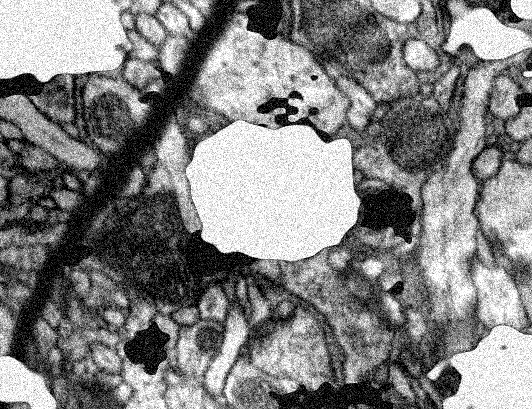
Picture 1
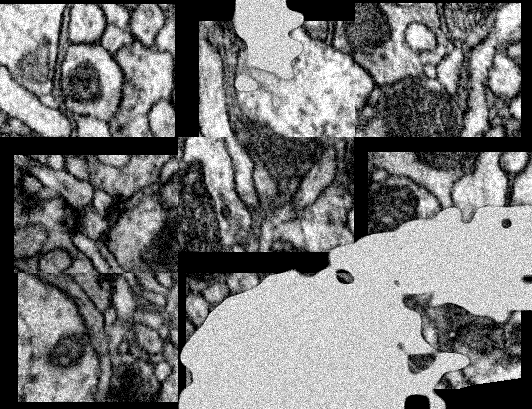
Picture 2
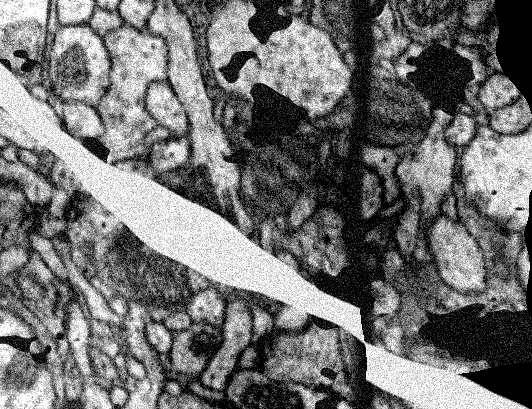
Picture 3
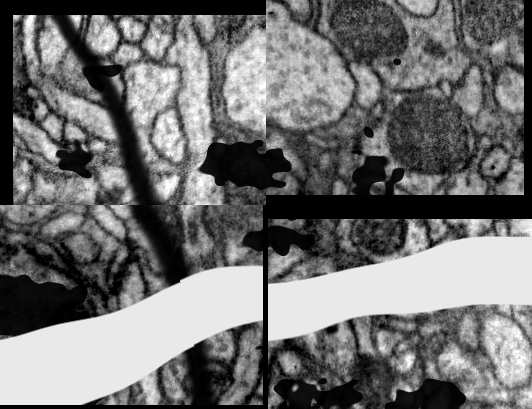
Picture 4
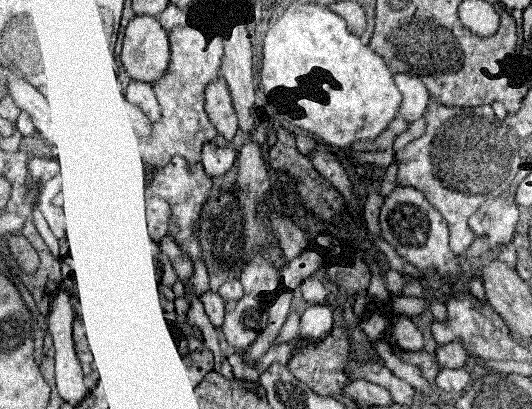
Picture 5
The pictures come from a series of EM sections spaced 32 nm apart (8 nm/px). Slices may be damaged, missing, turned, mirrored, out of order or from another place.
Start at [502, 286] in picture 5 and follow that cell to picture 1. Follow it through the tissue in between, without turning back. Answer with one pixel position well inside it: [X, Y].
[500, 307]

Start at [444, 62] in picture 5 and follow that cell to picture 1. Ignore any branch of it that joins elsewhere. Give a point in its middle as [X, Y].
[337, 23]

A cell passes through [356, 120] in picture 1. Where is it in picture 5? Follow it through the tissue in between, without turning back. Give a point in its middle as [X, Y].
[416, 101]

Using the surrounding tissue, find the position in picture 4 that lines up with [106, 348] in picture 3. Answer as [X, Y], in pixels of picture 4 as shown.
[176, 367]

